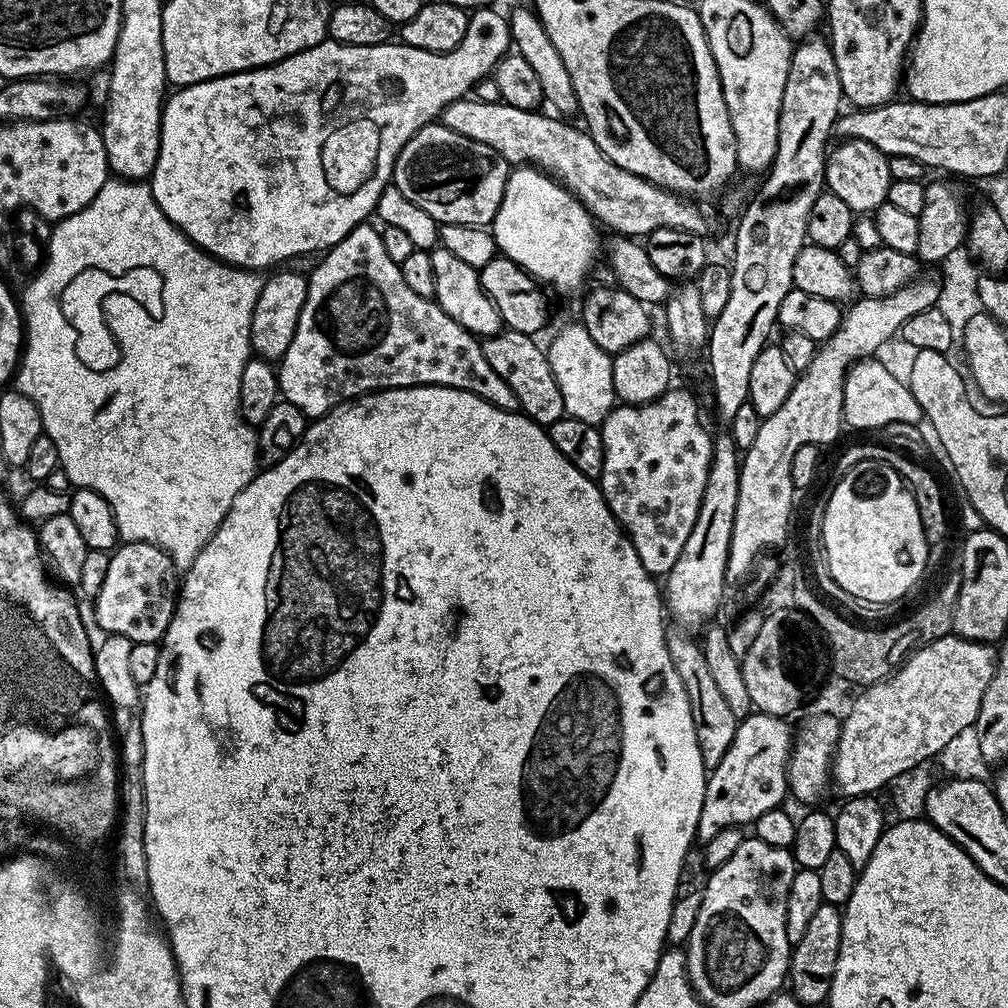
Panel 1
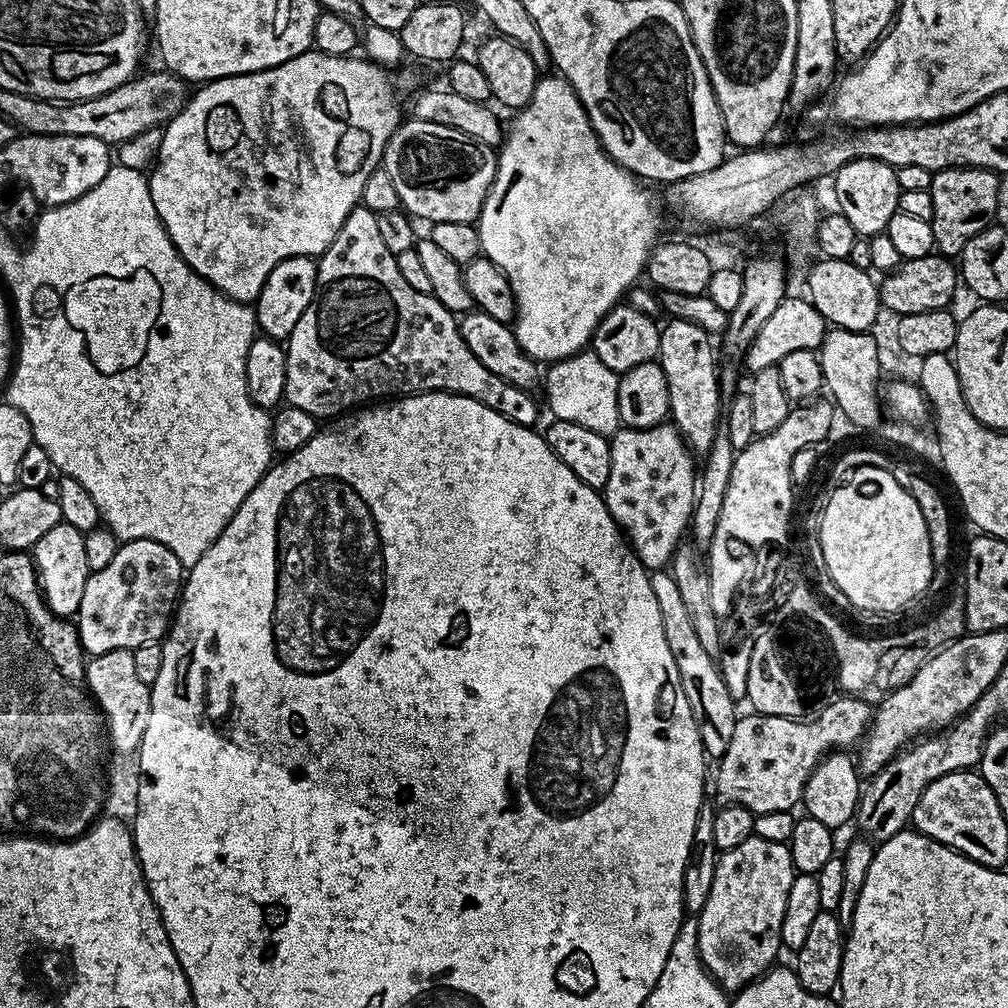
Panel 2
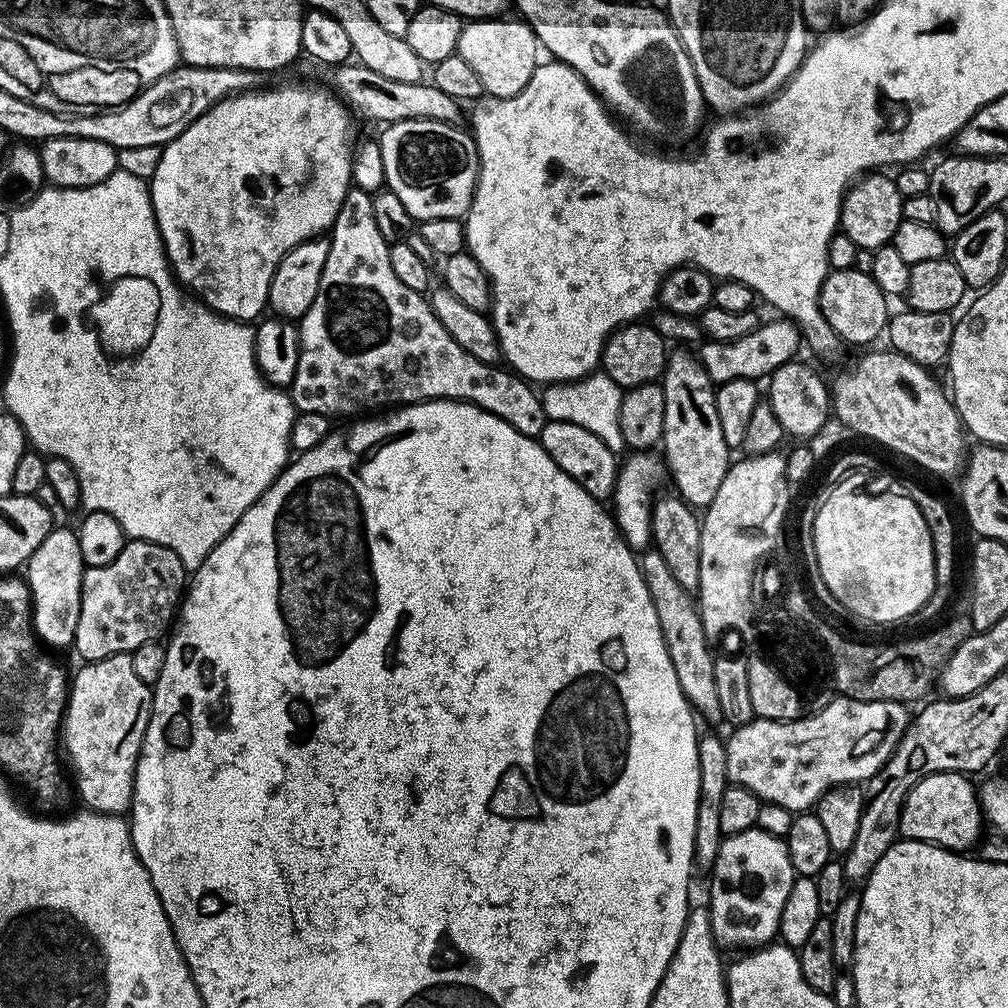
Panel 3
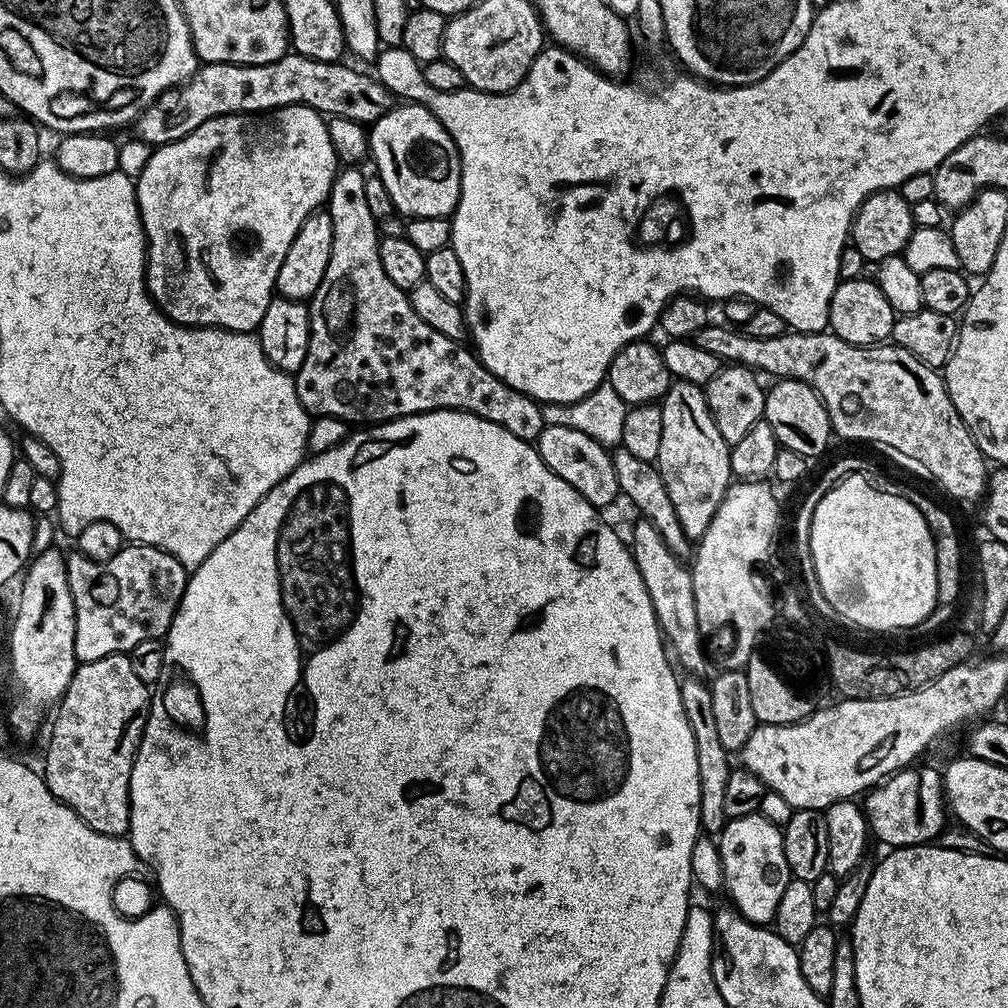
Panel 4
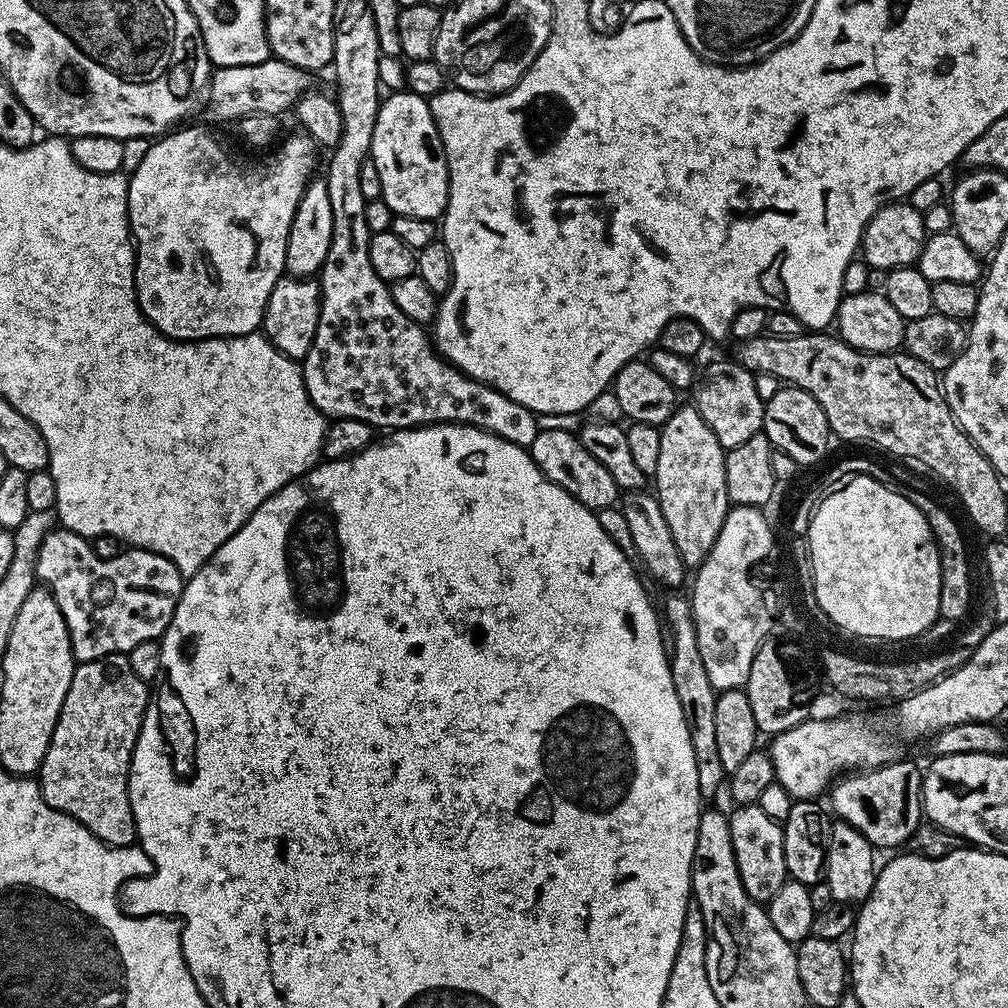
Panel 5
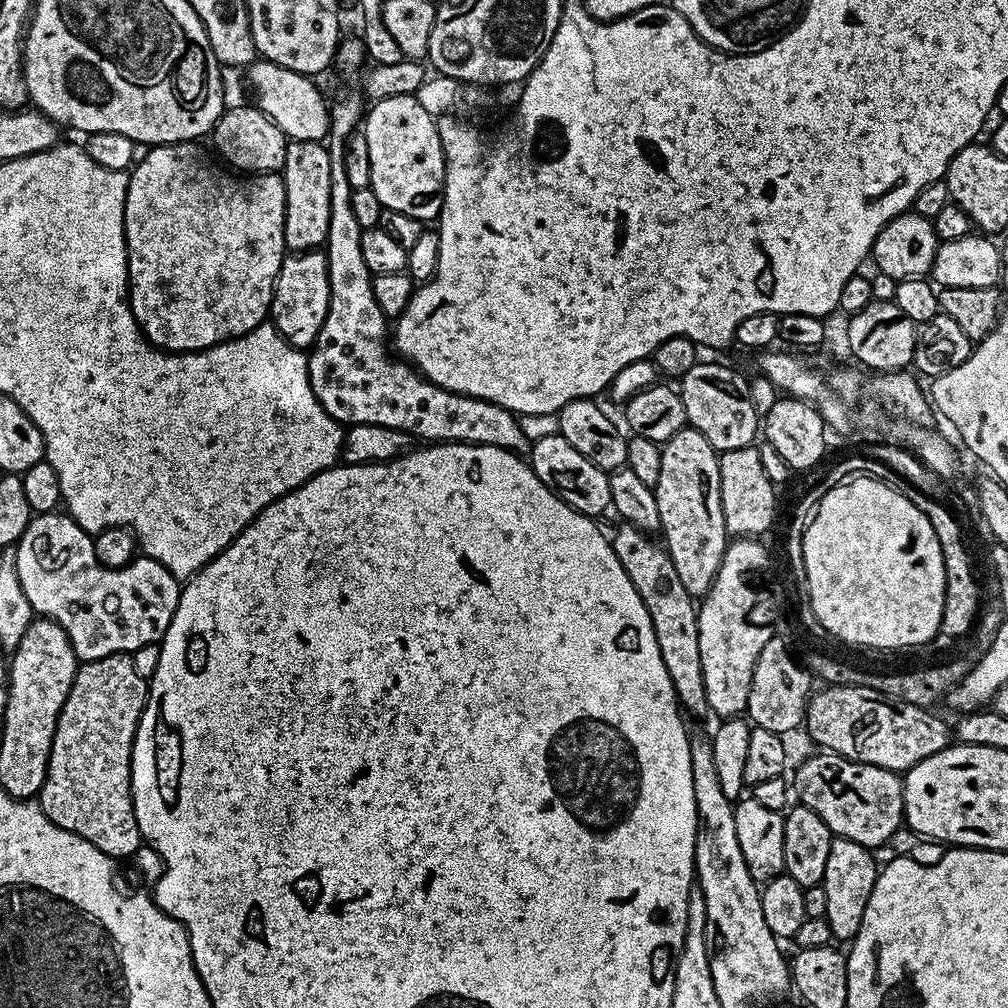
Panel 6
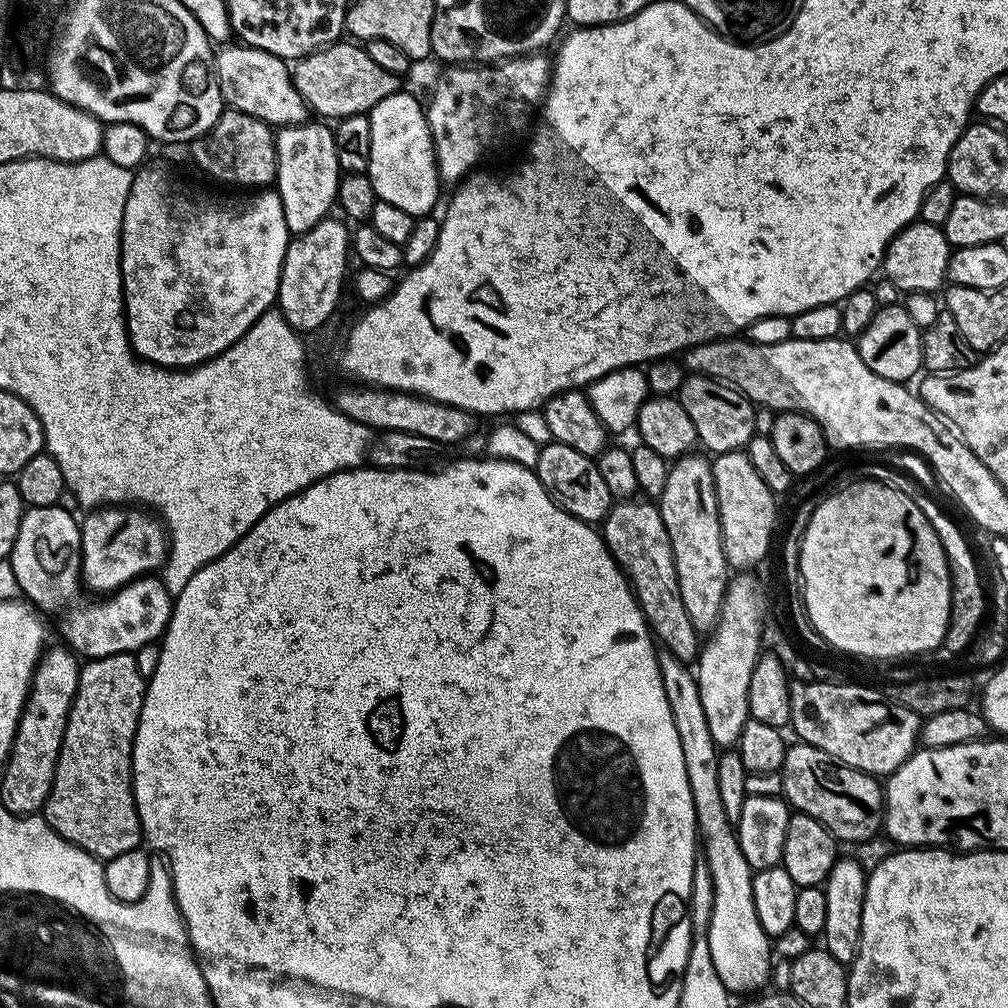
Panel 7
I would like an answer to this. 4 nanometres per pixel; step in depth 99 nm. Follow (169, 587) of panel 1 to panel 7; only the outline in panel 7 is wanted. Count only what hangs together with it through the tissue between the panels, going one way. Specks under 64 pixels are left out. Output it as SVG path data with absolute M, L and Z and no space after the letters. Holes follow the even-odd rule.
M51 504L50 506L29 507L22 518L22 530L18 530L18 542L14 542L14 550L10 557L10 563L14 570L14 578L18 578L18 586L25 601L31 602L41 613L60 612L67 604L72 604L80 596L82 589L82 577L80 574L80 524L70 513L60 504ZM152 574L97 600L100 600L97 604L74 605L60 620L60 632L68 639L67 647L81 657L94 660L123 652L134 654L142 646L157 643L168 629L174 603L163 579Z

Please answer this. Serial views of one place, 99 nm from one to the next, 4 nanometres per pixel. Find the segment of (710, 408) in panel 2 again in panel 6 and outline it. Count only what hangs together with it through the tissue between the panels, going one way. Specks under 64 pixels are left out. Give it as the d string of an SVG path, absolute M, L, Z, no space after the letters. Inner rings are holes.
M686 426L682 430L678 430L678 434L674 434L662 445L660 453L662 454L662 470L658 473L658 482L655 486L656 501L658 502L658 518L660 519L660 532L662 533L662 543L668 550L668 556L674 562L674 570L678 570L678 579L682 581L682 586L686 586L686 590L694 598L702 598L710 590L710 586L714 582L714 578L718 574L718 566L722 566L722 558L730 543L730 533L726 530L726 522L722 514L722 494L720 493L720 475L718 474L718 462L720 457L714 446L710 446L710 442L706 442L706 438L702 438L702 434L698 434L698 430L691 426Z

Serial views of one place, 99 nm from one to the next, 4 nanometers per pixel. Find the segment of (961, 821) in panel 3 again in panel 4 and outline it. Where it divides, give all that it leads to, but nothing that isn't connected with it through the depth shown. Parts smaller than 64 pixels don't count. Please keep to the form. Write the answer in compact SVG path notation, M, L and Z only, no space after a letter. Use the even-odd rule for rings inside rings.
M909 766L899 772L893 772L871 789L862 800L871 835L888 844L889 849L927 844L935 841L939 833L946 828L946 801L941 769L916 767L920 766Z

